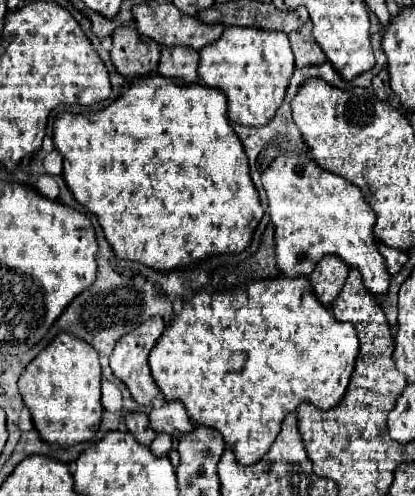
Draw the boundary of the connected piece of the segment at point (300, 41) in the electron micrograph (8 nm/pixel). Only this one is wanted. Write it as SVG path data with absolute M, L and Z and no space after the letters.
M306 22L300 30L294 30L288 34L292 50L294 50L294 58L296 58L296 68L304 68L304 66L318 66L326 62L326 56L322 52L322 48L314 42L312 36L312 22Z

